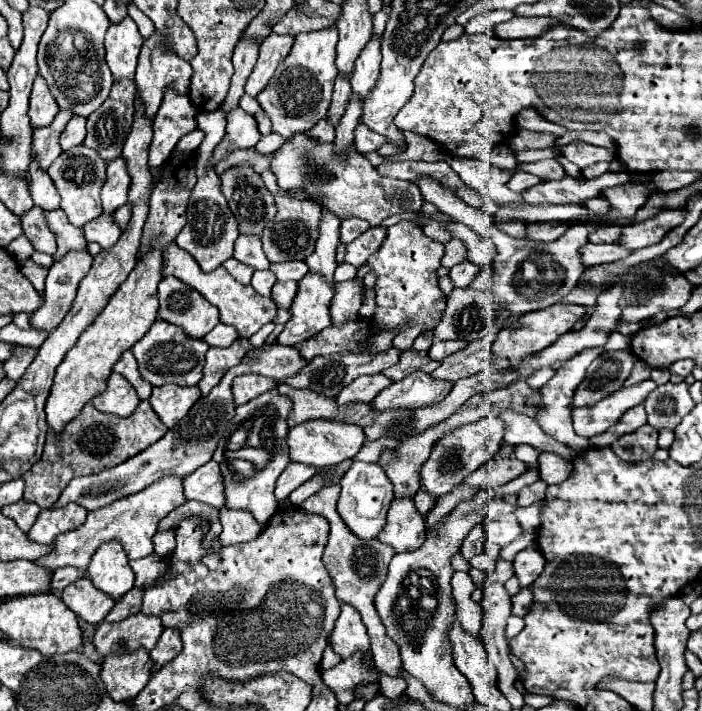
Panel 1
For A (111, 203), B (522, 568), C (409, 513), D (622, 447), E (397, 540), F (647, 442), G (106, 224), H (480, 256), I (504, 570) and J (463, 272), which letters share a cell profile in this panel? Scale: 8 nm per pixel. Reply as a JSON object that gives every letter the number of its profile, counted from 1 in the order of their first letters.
{"A":1,"B":2,"C":3,"D":4,"E":3,"F":4,"G":5,"H":6,"I":7,"J":8}

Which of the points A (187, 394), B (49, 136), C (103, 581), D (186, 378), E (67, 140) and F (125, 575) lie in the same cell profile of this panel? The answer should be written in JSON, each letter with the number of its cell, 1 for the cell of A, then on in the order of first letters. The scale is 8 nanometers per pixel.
{"A":1,"B":2,"C":3,"D":4,"E":5,"F":3}

